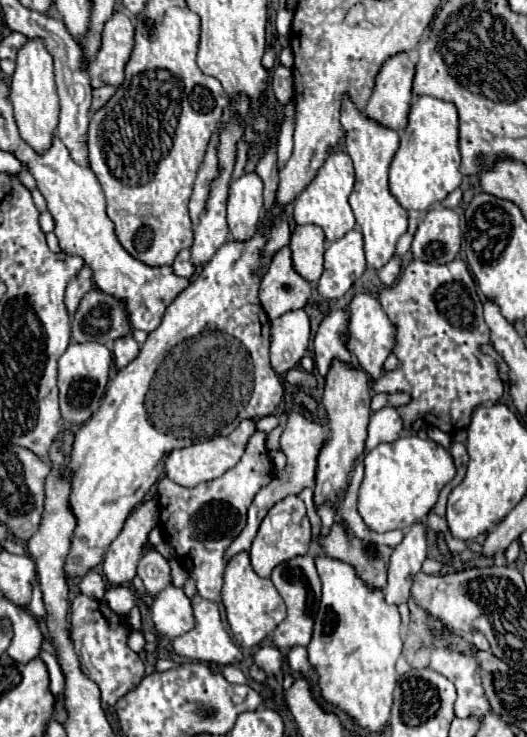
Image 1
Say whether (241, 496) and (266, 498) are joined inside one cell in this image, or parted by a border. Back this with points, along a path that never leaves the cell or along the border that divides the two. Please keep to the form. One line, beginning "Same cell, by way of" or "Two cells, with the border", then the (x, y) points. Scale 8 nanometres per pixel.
Two cells, with the border (227, 549), (244, 529), (247, 522), (248, 508), (252, 505), (256, 494), (262, 488), (268, 487), (268, 484), (272, 483), (274, 474)

